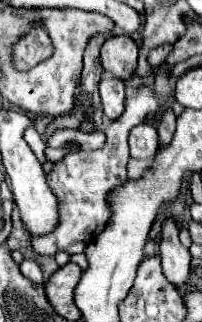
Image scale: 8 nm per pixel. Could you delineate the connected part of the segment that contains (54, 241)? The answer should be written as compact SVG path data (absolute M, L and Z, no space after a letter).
M141 85L133 97L125 99L125 111L121 113L119 119L111 121L105 127L105 145L95 151L69 151L55 167L51 173L47 173L47 179L51 183L51 191L55 191L59 199L59 225L53 233L35 237L31 239L31 245L37 253L41 255L55 255L57 251L67 251L67 253L83 253L87 243L103 231L107 225L107 219L111 217L111 209L107 203L107 195L115 191L115 187L121 187L127 183L127 159L129 159L129 145L127 137L129 131L145 121L147 113L155 113L159 109L159 101L155 97L153 87Z

